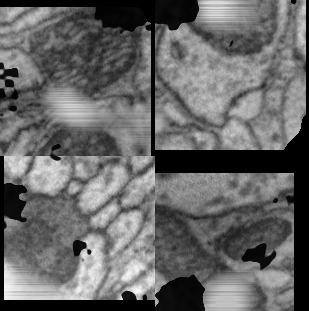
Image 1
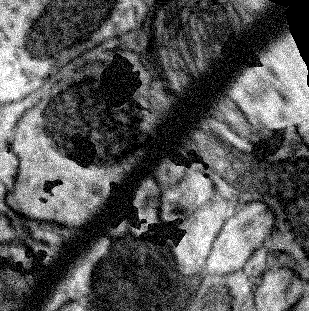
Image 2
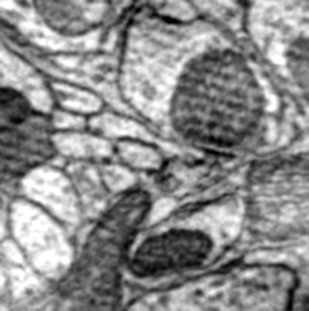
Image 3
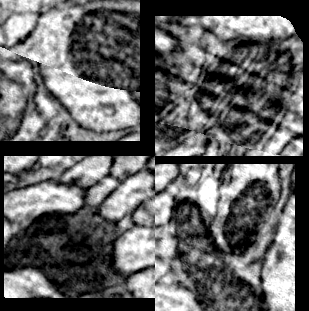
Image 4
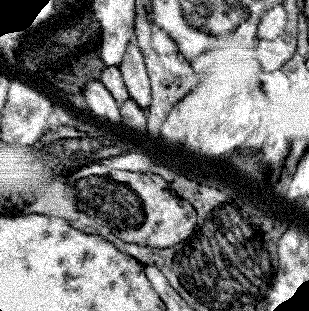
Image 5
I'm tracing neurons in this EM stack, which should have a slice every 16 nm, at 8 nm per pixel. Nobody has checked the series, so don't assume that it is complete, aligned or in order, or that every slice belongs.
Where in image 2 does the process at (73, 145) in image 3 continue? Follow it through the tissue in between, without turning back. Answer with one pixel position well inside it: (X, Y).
(144, 208)

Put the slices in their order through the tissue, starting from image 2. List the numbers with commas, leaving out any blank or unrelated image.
2, 5, 3, 4, 1

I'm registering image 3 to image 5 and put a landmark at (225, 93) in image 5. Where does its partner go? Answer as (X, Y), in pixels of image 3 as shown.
(146, 43)

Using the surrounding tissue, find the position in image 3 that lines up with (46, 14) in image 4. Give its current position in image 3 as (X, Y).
(205, 23)

